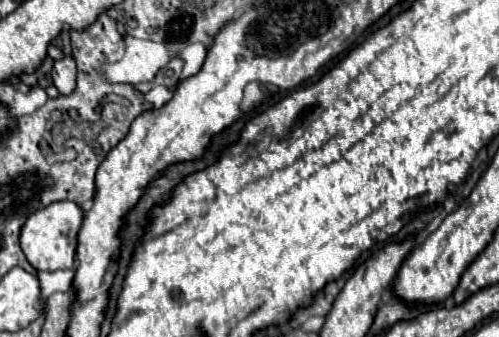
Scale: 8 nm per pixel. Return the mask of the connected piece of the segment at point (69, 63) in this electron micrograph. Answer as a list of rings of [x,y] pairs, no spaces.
[[[65,55],[61,61],[55,61],[53,65],[53,85],[59,89],[61,95],[69,95],[77,87],[77,67],[75,59]]]

